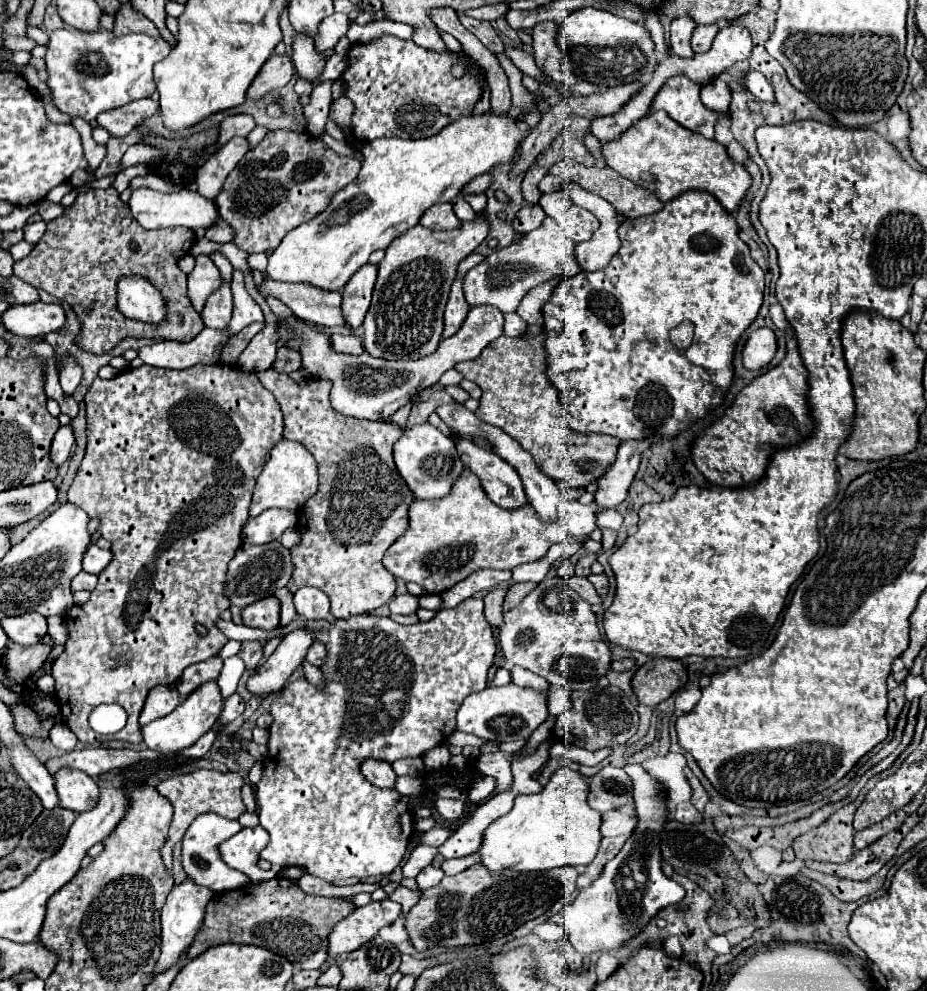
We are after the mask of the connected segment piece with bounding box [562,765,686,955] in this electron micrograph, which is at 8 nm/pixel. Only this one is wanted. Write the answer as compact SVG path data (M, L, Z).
M626 765L624 771L630 775L634 785L634 803L640 819L638 827L616 859L606 863L602 875L590 887L582 889L578 897L562 909L564 929L570 937L570 943L578 953L584 955L596 951L616 951L624 947L624 943L636 937L660 909L680 903L686 895L684 887L664 877L660 869L658 833L662 831L666 817L664 787L652 775L648 775L642 765Z

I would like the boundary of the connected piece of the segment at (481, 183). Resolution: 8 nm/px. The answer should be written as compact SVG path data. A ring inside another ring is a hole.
M480 175L480 177L476 177L476 179L472 179L466 187L464 187L464 193L472 193L472 191L478 191L478 193L484 193L486 191L486 187L490 185L490 175Z

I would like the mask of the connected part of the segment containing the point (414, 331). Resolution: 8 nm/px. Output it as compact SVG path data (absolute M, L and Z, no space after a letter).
M478 213L476 219L462 221L462 225L458 229L432 231L422 225L416 225L390 243L384 259L378 263L378 281L374 285L372 305L370 305L364 325L362 325L364 327L364 349L372 357L420 359L420 357L432 355L438 349L438 343L442 339L442 327L444 327L442 315L444 315L444 307L448 301L450 285L456 279L458 263L466 255L470 255L488 237L488 231L490 231L490 221L488 221L486 213Z

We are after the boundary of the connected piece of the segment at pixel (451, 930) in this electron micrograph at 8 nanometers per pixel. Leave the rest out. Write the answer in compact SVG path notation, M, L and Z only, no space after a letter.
M478 863L458 875L444 877L436 887L422 891L420 901L406 915L404 927L416 951L482 945L486 939L494 939L496 935L504 937L520 925L544 915L562 897L574 895L578 875L578 869L572 867L532 875L510 871L510 879L502 881Z

